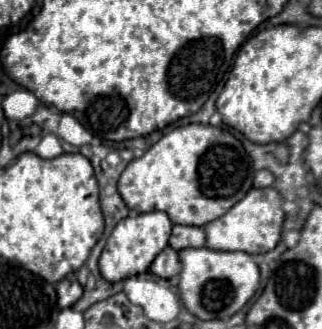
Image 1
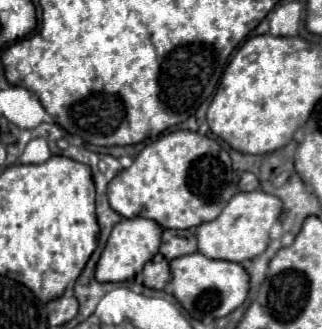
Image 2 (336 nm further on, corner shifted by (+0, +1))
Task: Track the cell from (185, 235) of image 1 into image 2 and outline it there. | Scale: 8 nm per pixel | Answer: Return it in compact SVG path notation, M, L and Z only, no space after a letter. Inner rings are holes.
M165 230L161 236L161 254L167 260L197 252L197 238L191 230Z

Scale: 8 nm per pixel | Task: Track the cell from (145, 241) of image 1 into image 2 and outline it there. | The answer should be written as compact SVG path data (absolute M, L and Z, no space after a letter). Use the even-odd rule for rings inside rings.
M123 218L111 232L107 246L97 262L97 282L125 282L135 278L161 246L161 226L149 218Z

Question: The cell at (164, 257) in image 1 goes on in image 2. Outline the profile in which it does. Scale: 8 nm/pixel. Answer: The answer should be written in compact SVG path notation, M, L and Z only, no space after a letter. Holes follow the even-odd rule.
M157 254L153 256L153 260L149 260L143 268L143 284L147 288L153 288L153 290L163 290L165 284L171 280L171 272L169 272L169 262Z

